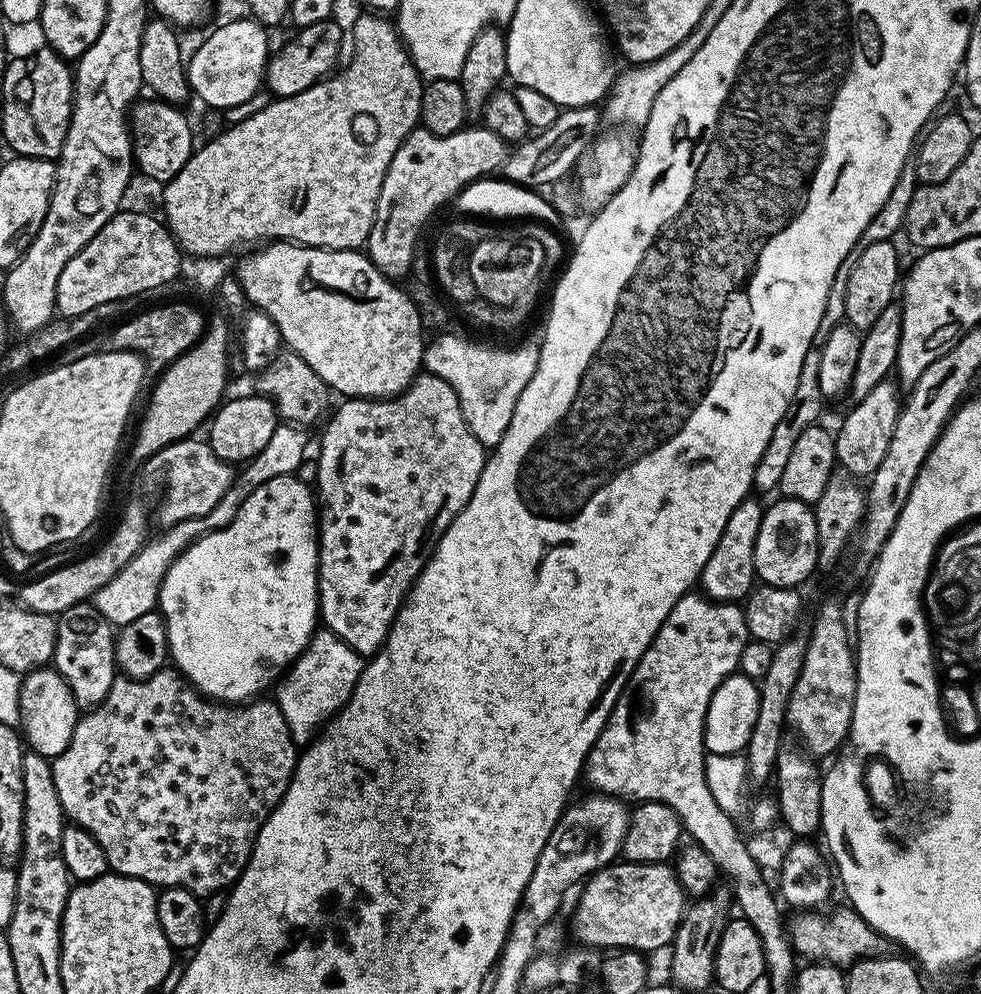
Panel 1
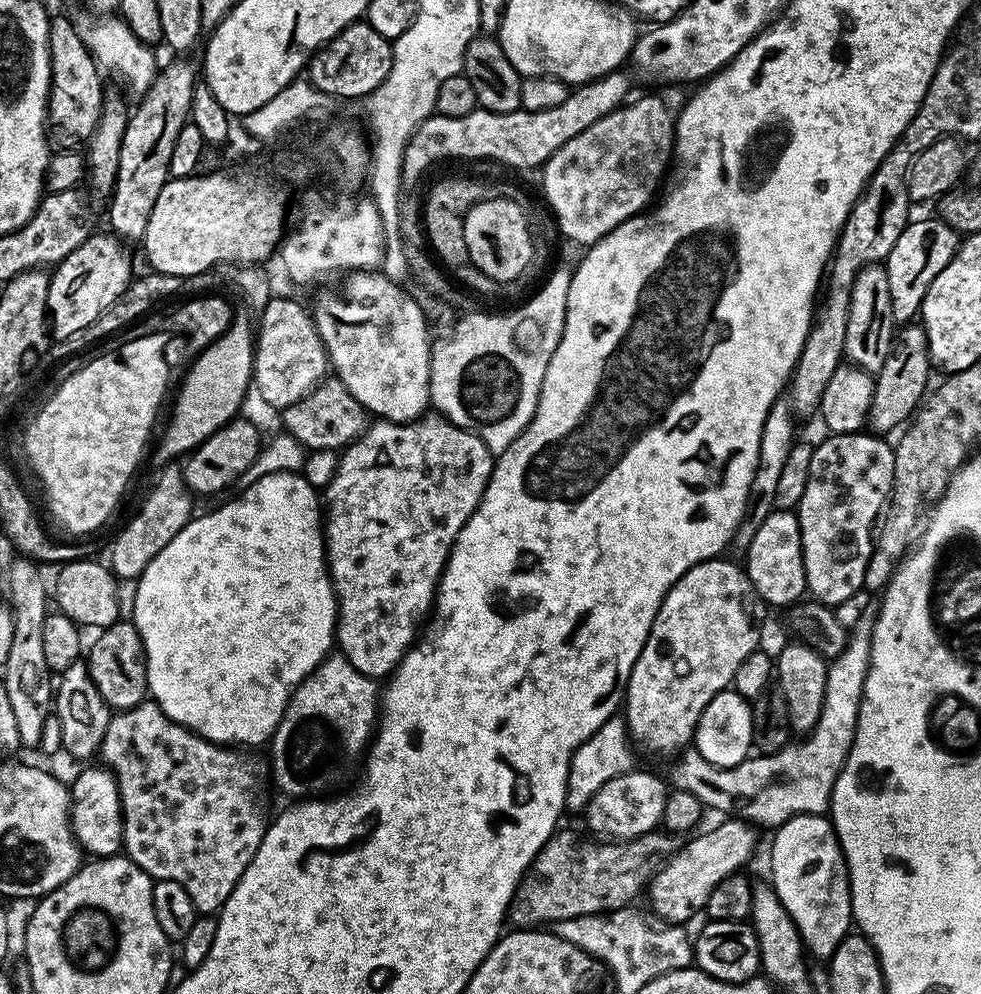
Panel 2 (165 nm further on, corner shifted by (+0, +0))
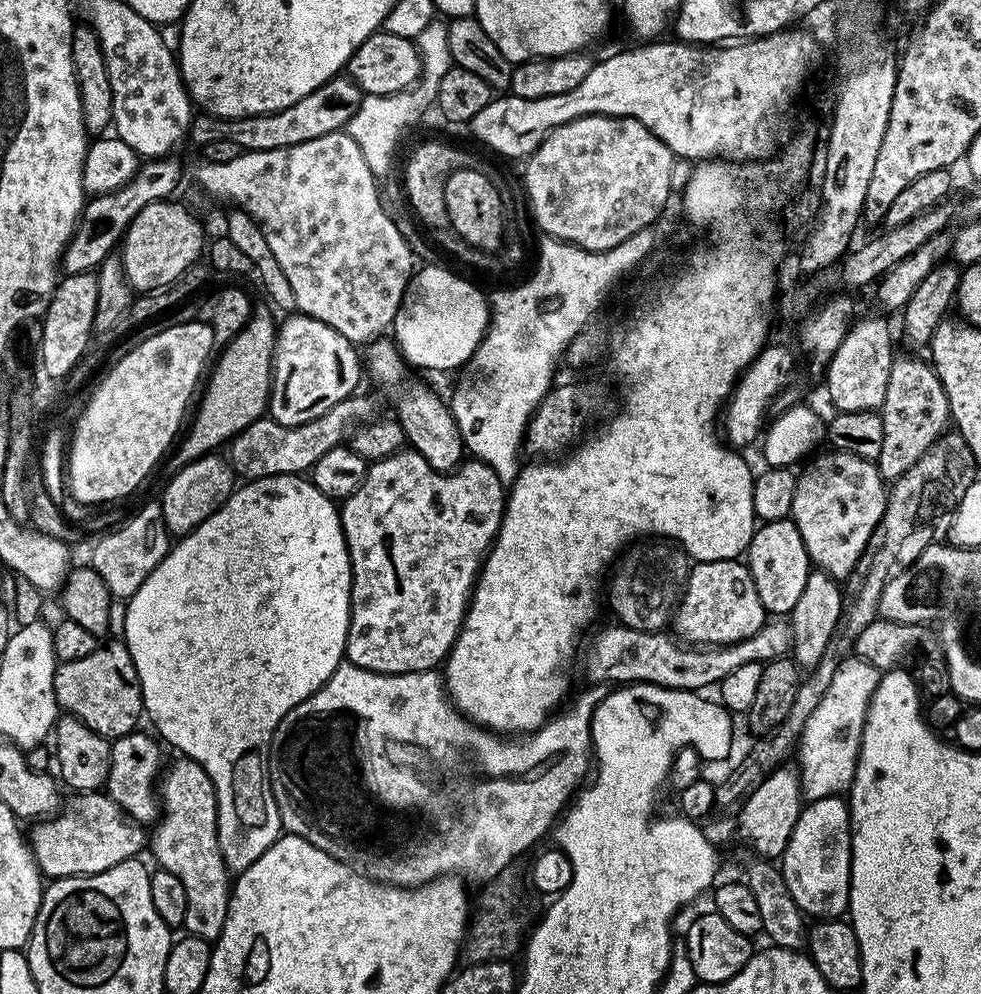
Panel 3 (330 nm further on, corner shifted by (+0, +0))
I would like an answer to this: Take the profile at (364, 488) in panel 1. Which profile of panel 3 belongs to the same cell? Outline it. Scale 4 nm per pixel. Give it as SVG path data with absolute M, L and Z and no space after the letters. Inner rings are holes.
M401 450L390 454L390 458L371 461L368 473L364 476L362 486L354 490L339 505L340 525L344 531L344 541L348 547L348 557L352 563L352 612L348 616L348 633L344 655L347 663L358 666L362 670L381 672L387 676L397 676L407 672L431 672L439 669L448 658L449 650L460 633L464 615L468 612L468 601L472 598L472 590L476 586L476 578L480 575L480 567L484 564L489 548L492 547L496 535L500 533L500 523L504 517L506 503L506 485L482 461L468 458L460 467L450 472L436 472L422 454L411 450Z

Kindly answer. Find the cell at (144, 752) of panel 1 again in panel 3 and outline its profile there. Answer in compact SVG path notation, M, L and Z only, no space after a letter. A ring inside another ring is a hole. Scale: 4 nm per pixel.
M187 758L177 761L158 784L158 819L150 832L150 852L152 848L152 856L163 871L174 874L186 886L188 909L183 931L214 942L226 926L230 899L230 873L218 846L214 782L198 762Z

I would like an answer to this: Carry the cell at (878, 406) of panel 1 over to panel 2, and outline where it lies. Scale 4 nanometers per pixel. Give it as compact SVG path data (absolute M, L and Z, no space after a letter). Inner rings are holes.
M909 322L897 327L892 337L890 354L886 354L882 370L874 376L876 385L867 422L867 427L873 433L888 434L884 432L892 432L896 427L899 429L915 413L930 388L928 368L930 369L928 339L924 333L923 323Z

